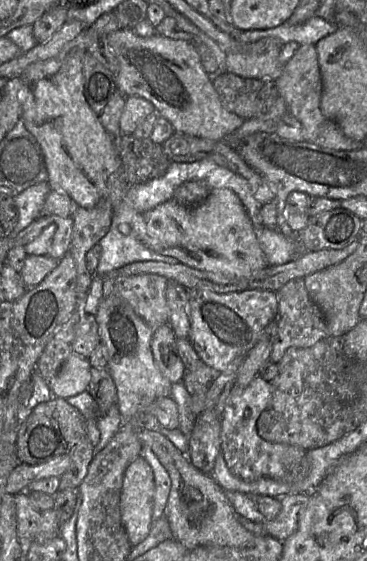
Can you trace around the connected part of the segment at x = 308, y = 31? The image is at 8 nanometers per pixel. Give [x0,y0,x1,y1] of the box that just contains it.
[238,16,339,45]

